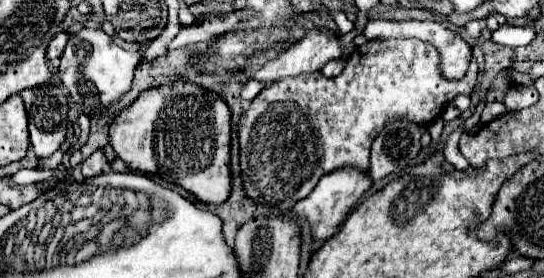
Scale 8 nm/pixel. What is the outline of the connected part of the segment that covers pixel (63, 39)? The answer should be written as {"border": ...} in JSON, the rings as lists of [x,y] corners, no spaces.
{"border":[[[58,32],[54,38],[52,38],[52,42],[50,42],[50,46],[47,49],[47,58],[49,60],[59,59],[64,52],[64,48],[68,42],[70,35],[66,32]]]}

